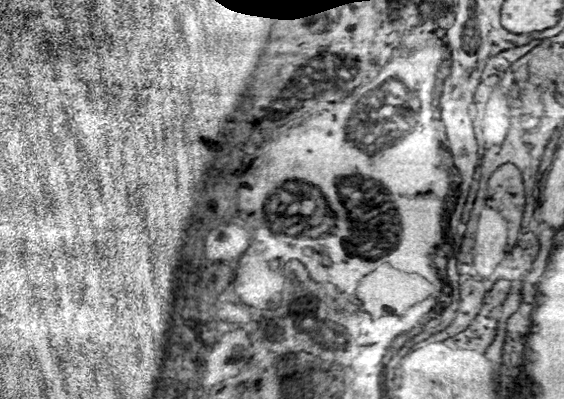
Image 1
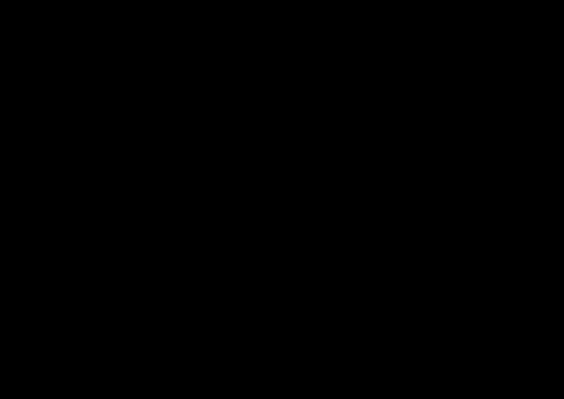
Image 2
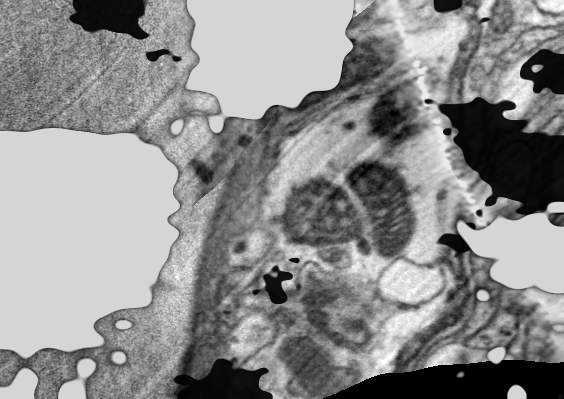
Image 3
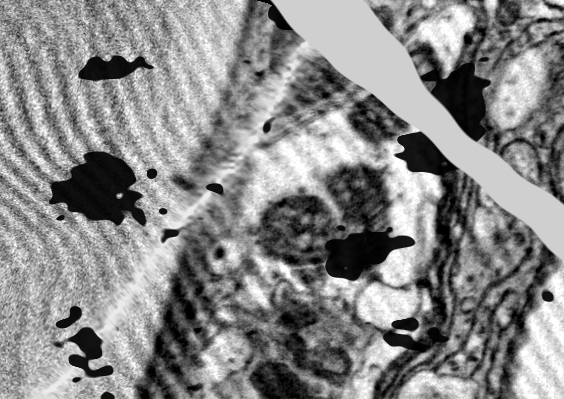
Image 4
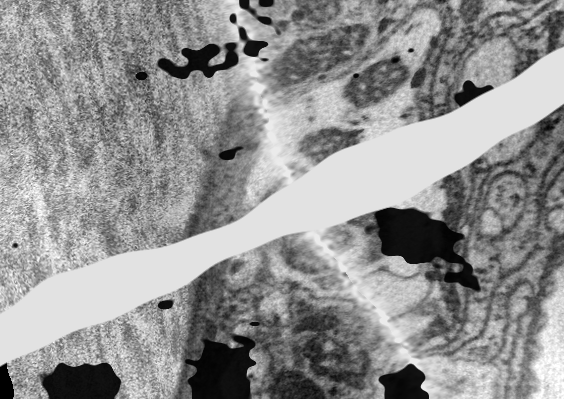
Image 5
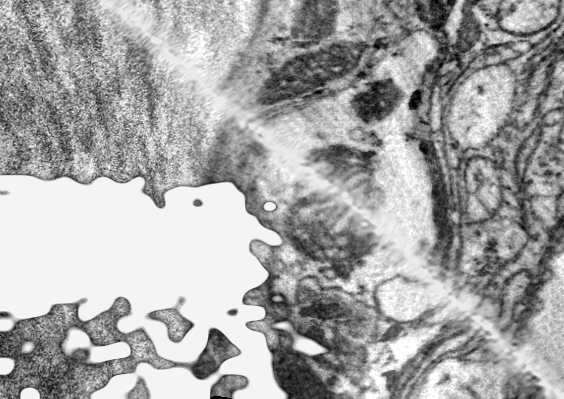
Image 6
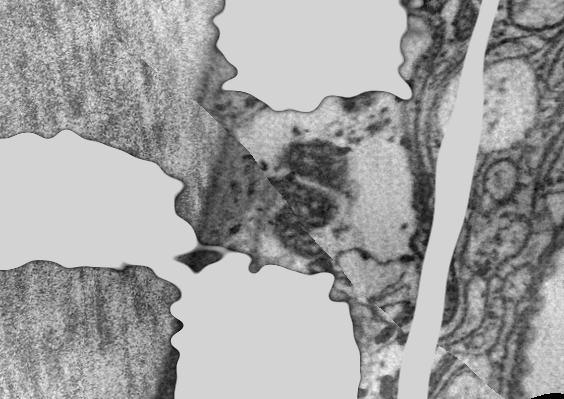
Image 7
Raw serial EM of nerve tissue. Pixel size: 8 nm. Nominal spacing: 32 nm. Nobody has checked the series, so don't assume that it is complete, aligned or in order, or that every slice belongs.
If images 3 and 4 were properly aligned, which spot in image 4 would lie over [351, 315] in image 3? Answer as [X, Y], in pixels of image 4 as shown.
[329, 342]

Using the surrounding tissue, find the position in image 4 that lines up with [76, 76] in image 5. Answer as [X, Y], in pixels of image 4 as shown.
[53, 106]

